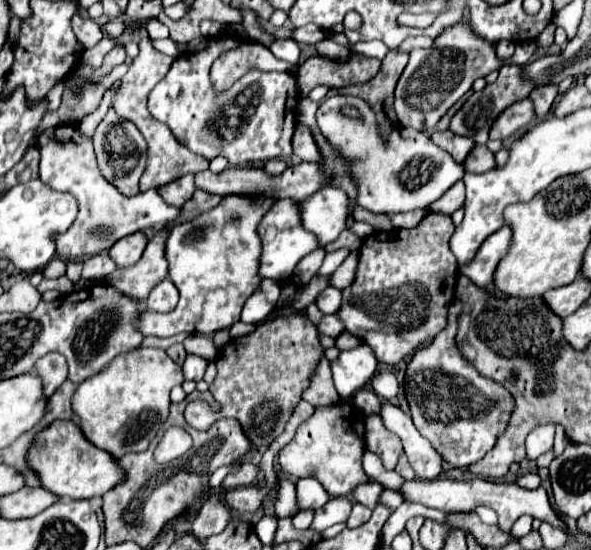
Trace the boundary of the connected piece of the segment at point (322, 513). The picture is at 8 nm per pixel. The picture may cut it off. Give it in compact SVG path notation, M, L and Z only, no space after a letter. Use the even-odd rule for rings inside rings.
M341 496L341 498L331 498L323 508L315 510L315 520L311 524L313 530L325 530L337 522L347 522L351 512L351 500Z

